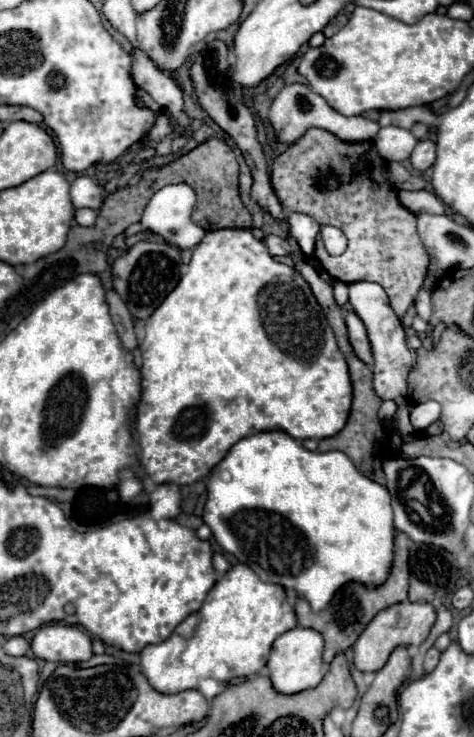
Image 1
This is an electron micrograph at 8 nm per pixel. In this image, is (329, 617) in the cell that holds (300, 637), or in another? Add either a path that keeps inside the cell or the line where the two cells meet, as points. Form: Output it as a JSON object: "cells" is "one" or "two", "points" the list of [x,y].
{"cells":"two","points":[[298,626],[315,630],[317,631],[317,633],[320,633],[323,636],[324,651],[322,654],[322,658]]}

